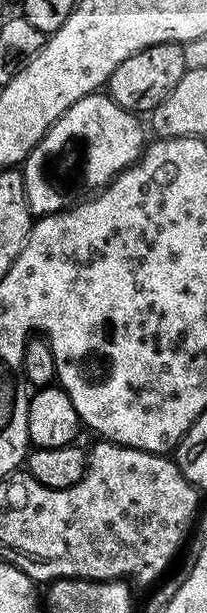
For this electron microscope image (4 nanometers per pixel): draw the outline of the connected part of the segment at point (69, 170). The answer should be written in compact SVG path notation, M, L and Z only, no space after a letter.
M105 91L89 93L67 107L23 163L27 203L34 218L73 208L108 187L128 165L136 163L147 144L137 121L138 114L119 107Z

